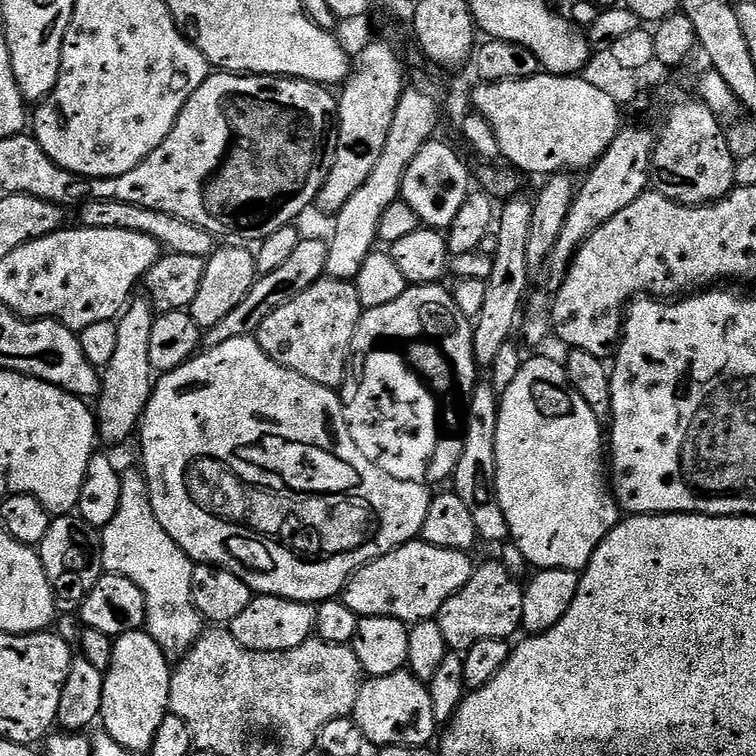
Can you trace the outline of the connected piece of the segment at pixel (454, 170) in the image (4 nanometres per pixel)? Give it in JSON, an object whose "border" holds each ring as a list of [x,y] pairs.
{"border":[[[440,138],[429,140],[422,150],[418,150],[418,158],[410,162],[404,180],[400,184],[400,195],[410,210],[418,214],[421,225],[447,230],[458,218],[458,210],[462,210],[462,202],[466,202],[470,185],[468,185],[468,168],[464,160],[448,144],[443,144]]]}

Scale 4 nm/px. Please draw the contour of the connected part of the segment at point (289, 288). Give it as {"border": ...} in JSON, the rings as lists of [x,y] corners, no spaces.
{"border":[[[301,238],[297,248],[290,253],[290,258],[283,266],[278,266],[278,270],[270,270],[270,274],[260,276],[250,290],[250,294],[246,294],[246,298],[242,298],[240,305],[234,306],[234,310],[230,310],[230,314],[226,314],[226,318],[222,318],[222,322],[218,322],[213,328],[209,328],[203,333],[203,347],[205,349],[213,348],[230,338],[255,337],[262,322],[266,322],[266,318],[270,318],[270,314],[274,314],[274,310],[278,310],[278,306],[290,302],[290,298],[298,298],[298,294],[302,294],[302,290],[314,286],[314,282],[325,279],[324,267],[327,257],[328,246],[323,239],[320,241]]]}

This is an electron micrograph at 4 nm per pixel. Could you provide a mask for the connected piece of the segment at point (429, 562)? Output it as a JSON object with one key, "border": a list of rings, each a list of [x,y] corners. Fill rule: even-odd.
{"border":[[[417,538],[411,544],[403,544],[384,556],[364,564],[348,580],[342,599],[354,614],[361,618],[381,616],[394,618],[409,626],[420,620],[437,616],[442,606],[466,582],[470,582],[474,567],[473,557],[458,550],[442,550],[438,546],[425,544]]]}

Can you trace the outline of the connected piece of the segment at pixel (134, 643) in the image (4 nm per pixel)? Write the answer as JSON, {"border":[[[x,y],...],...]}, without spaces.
{"border":[[[147,631],[115,637],[114,658],[104,673],[99,723],[104,724],[107,736],[133,754],[147,753],[151,749],[158,726],[162,726],[162,718],[169,715],[168,699],[174,668],[168,661],[165,651]]]}

